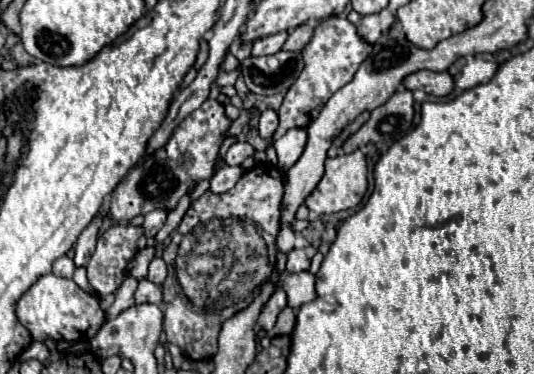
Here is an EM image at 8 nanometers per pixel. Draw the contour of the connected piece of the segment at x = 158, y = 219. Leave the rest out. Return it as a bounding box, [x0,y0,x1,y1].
[144,209,168,239]

